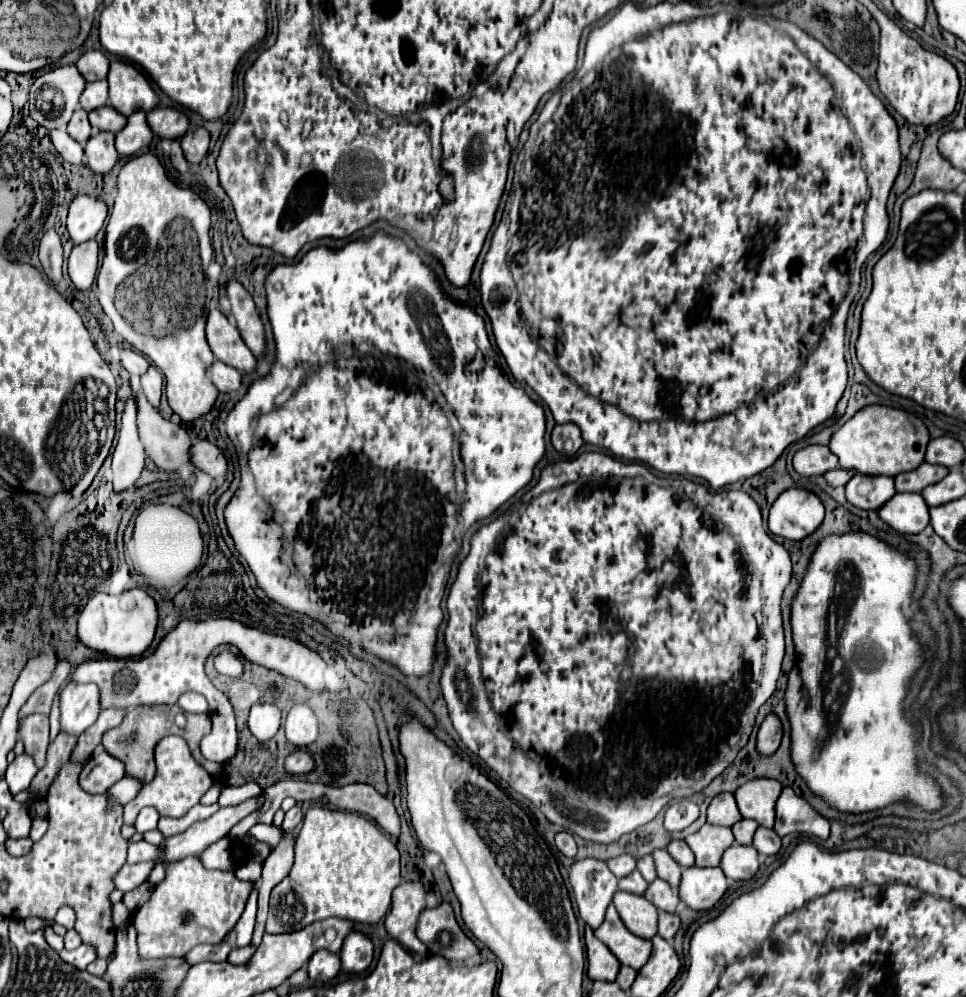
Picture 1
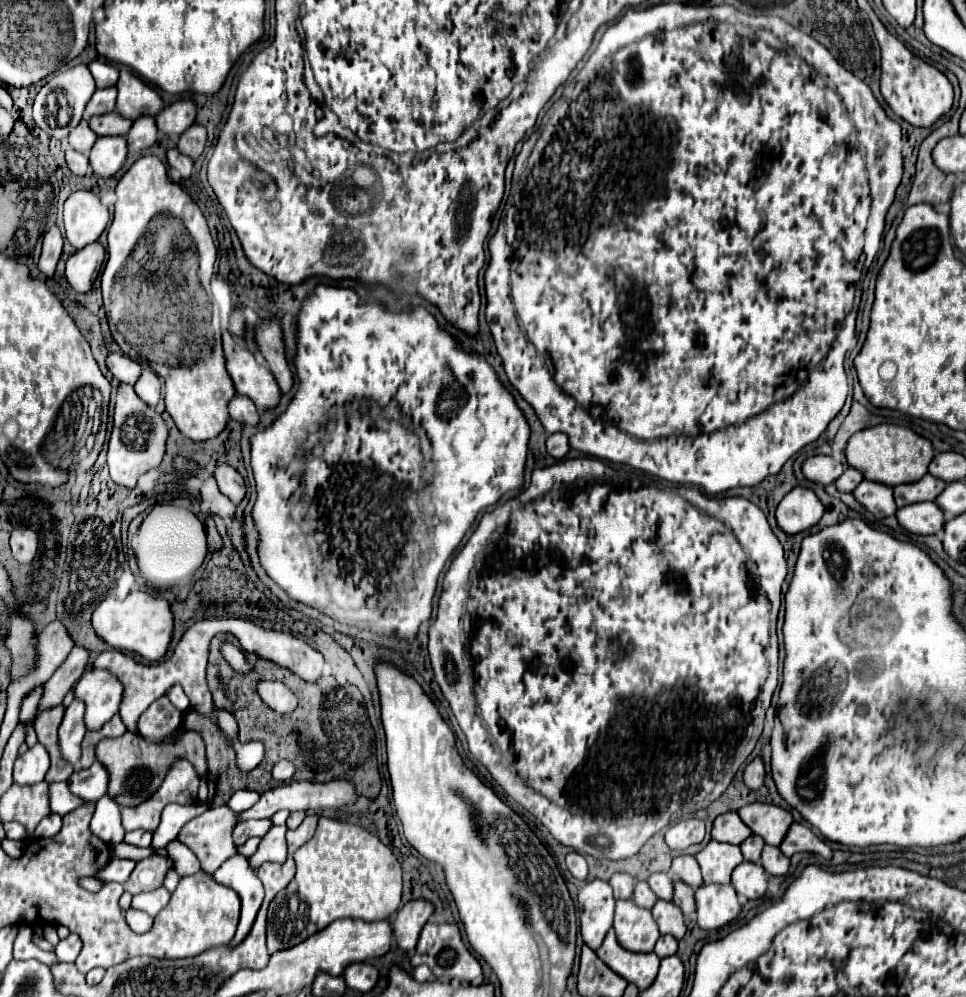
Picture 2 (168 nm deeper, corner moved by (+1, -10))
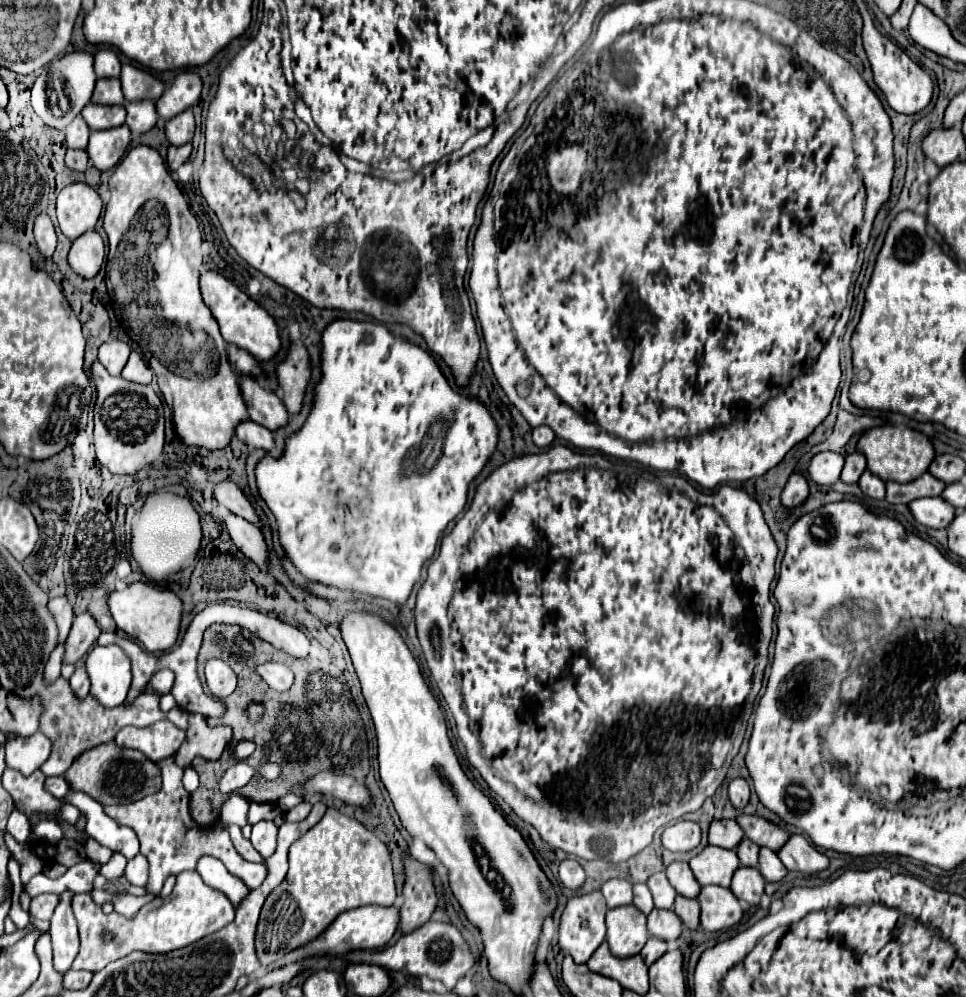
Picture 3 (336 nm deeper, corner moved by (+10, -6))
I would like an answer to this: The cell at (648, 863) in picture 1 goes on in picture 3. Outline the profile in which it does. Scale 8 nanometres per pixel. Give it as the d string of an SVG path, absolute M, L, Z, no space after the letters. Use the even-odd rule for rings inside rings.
M656 872L648 878L648 888L654 896L654 906L656 908L666 908L670 910L672 904L674 904L674 898L676 898L676 890L672 888L672 884L668 882L666 874L664 872Z

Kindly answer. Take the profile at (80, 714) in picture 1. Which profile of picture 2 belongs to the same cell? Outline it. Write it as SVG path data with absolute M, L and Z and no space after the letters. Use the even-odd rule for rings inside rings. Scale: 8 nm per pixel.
M87 668L75 686L75 698L87 704L85 724L89 730L101 728L117 712L123 700L125 686L119 678L113 678L109 670Z

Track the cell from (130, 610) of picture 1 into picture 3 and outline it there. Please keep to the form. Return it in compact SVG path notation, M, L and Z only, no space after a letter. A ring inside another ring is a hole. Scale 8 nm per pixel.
M134 582L122 592L112 592L108 596L108 608L118 630L122 630L132 640L140 642L148 652L164 652L174 646L182 614L182 602L176 598L174 592L156 590L144 582Z

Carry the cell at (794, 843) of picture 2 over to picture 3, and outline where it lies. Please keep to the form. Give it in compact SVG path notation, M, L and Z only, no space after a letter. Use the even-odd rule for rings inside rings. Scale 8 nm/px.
M792 834L782 850L778 850L778 856L788 870L814 874L828 868L828 856L816 850L802 834Z

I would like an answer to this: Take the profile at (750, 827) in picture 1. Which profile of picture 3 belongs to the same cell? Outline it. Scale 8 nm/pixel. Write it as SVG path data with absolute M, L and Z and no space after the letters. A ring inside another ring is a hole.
M742 838L740 846L736 846L736 854L738 854L742 866L754 866L756 868L758 866L758 850L760 850L760 846L756 846L748 838Z

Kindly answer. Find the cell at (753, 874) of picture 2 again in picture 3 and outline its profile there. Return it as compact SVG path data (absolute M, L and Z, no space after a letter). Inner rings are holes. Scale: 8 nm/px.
M740 866L740 870L736 870L736 874L732 876L730 890L738 900L744 900L750 906L758 906L760 896L764 894L764 884L764 876L758 870Z

